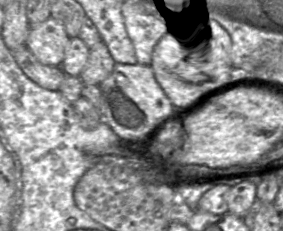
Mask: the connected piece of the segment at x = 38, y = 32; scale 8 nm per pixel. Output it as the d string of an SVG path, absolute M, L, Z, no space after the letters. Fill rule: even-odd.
M50 16L44 22L30 27L26 46L42 64L60 67L68 42L63 24Z

